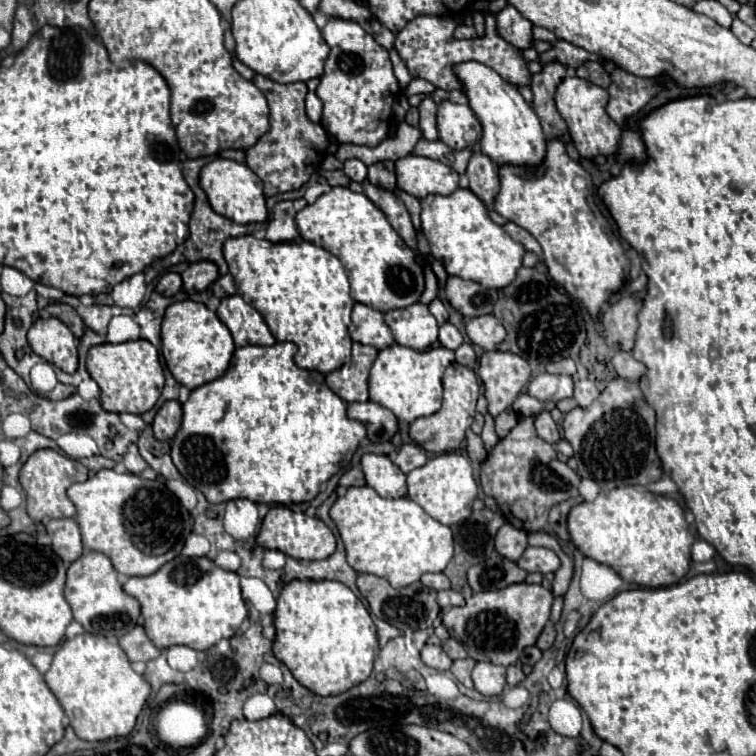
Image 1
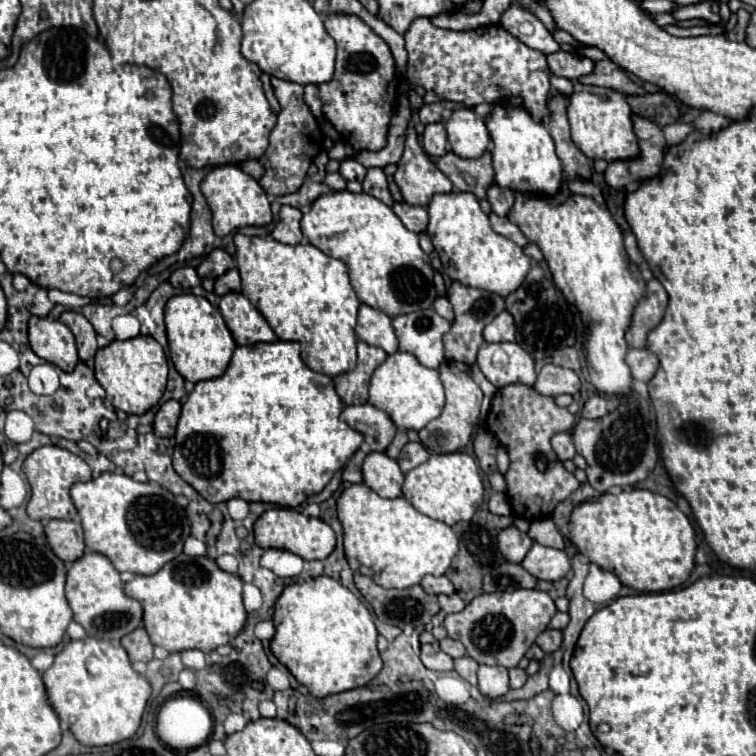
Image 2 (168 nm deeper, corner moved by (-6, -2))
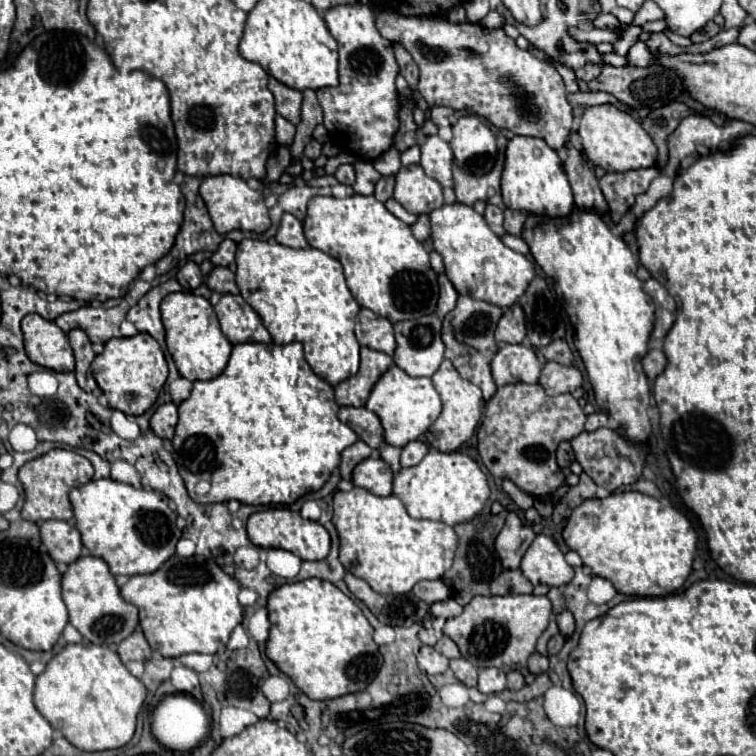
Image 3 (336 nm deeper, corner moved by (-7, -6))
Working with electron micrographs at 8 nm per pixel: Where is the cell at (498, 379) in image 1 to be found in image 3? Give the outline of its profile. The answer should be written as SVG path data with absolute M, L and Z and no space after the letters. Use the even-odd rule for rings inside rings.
M502 343L492 359L492 375L496 385L508 383L536 383L540 377L540 361L534 349L526 345Z

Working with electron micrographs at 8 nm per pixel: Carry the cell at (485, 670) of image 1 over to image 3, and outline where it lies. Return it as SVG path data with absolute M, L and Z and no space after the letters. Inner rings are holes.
M488 667L488 669L482 669L480 675L478 675L478 689L486 695L492 695L492 693L500 693L506 689L506 673L496 669L496 667Z

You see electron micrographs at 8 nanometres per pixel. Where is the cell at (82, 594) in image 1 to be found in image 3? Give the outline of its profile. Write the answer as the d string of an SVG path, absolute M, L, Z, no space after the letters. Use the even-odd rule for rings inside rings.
M80 557L76 563L70 563L66 573L62 575L62 599L68 607L70 623L82 633L78 633L72 625L66 625L62 637L68 643L80 643L82 637L96 645L120 643L138 627L138 609L132 603L122 599L120 589L128 583L126 575L112 575L108 565L98 557Z

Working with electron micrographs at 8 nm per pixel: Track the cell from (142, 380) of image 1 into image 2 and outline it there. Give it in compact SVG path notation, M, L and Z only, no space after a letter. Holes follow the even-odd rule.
M145 335L127 341L113 341L95 355L95 377L107 391L107 399L115 409L127 415L143 415L159 403L167 385L167 359L163 347Z

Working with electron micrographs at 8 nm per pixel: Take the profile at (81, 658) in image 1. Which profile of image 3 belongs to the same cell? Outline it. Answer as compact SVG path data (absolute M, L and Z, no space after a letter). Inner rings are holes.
M90 641L66 645L48 661L34 685L36 709L52 729L58 729L80 751L104 751L126 745L134 735L136 715L144 697L146 687L124 667L118 653Z

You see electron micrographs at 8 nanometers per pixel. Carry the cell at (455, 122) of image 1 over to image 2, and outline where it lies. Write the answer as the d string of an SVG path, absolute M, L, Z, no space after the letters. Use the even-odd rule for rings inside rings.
M461 107L453 111L445 123L445 129L451 151L463 159L479 157L489 145L489 131L483 119L473 113L473 109Z

